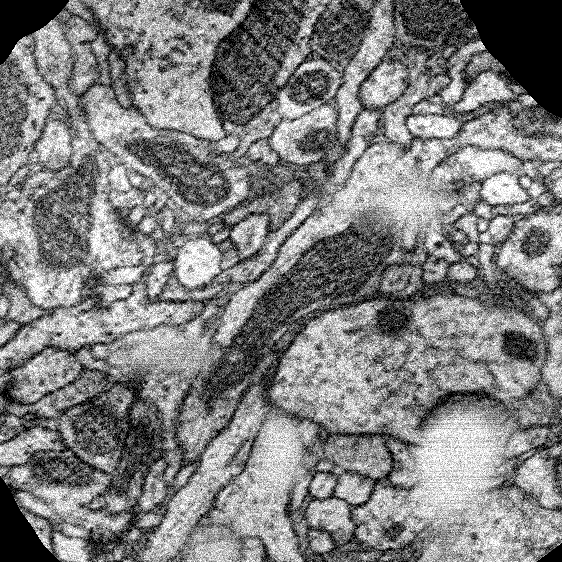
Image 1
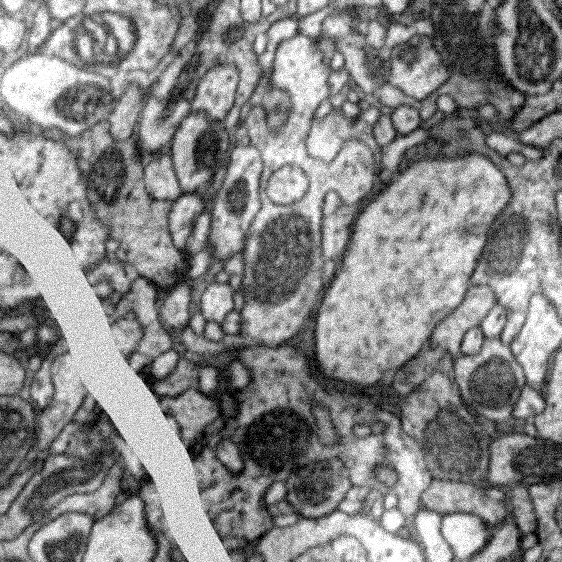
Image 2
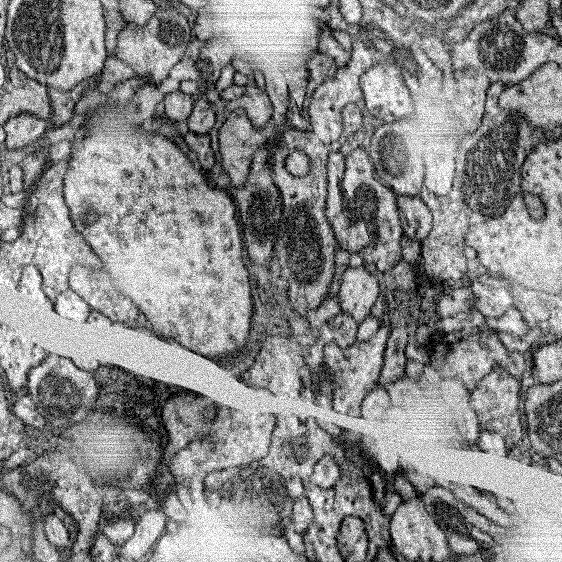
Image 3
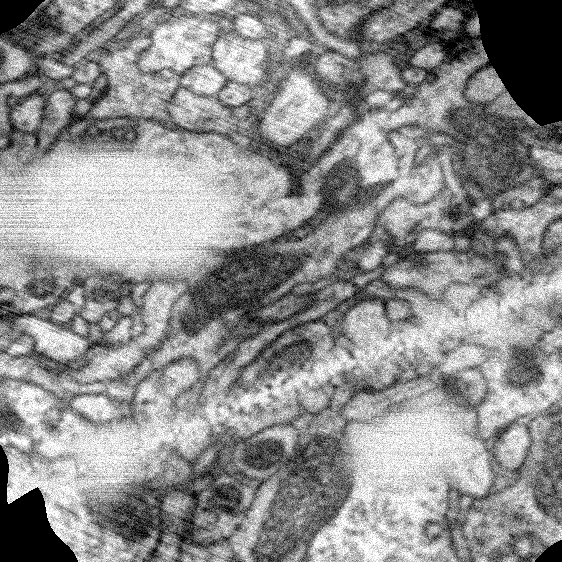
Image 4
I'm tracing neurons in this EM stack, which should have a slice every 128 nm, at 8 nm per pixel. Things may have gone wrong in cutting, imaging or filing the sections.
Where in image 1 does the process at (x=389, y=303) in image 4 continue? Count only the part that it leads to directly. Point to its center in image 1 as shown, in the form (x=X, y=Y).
(x=156, y=281)

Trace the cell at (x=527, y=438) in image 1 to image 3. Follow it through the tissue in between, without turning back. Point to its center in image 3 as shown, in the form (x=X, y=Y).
(x=25, y=129)

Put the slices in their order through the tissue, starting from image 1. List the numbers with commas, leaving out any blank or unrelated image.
1, 4, 3, 2

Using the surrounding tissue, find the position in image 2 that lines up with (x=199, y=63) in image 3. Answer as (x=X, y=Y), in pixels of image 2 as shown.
(x=382, y=78)

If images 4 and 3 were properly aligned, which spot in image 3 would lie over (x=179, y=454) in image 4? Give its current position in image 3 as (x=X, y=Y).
(x=402, y=67)

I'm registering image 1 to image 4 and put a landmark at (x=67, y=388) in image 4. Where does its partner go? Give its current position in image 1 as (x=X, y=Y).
(x=488, y=141)

